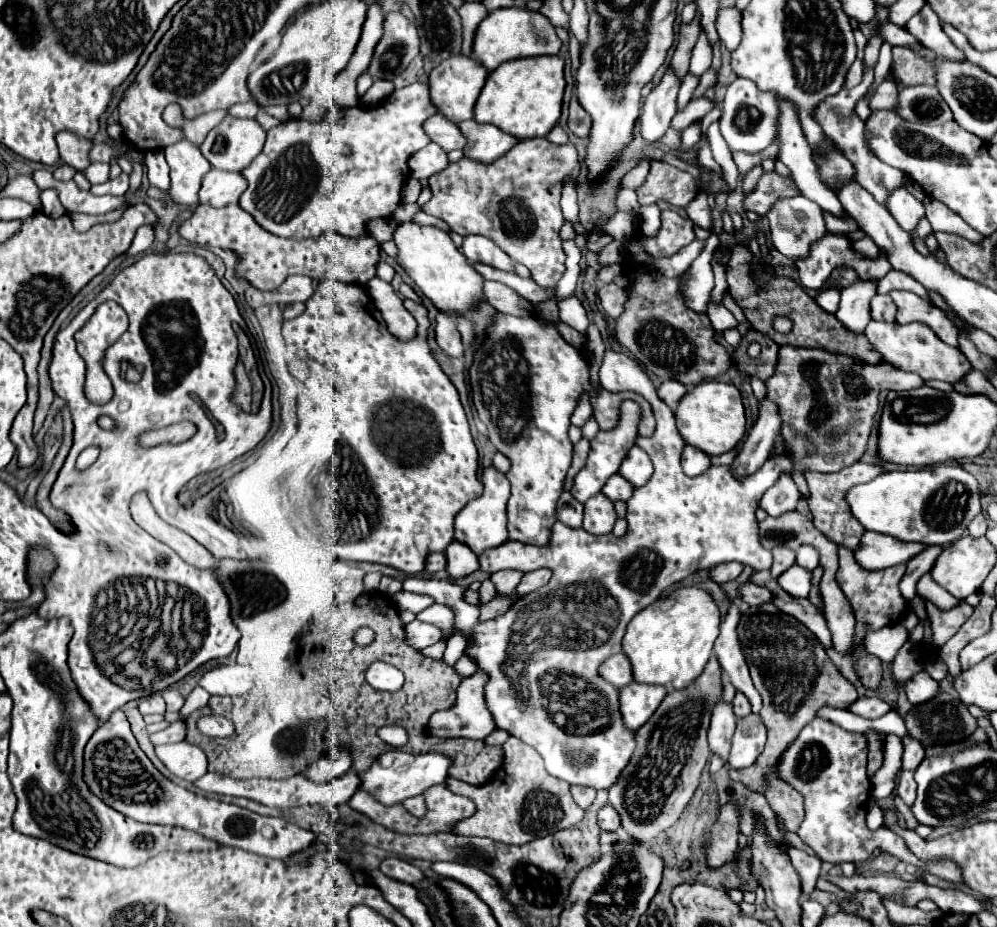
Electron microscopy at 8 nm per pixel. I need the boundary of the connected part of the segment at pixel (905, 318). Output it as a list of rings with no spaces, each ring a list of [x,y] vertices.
[[[895,290],[891,294],[895,306],[897,306],[897,314],[895,314],[895,322],[897,324],[911,324],[911,322],[923,322],[925,326],[929,326],[943,342],[949,342],[951,346],[959,346],[957,344],[957,336],[959,330],[955,328],[955,324],[937,308],[933,306],[929,300],[923,300],[911,292],[901,292]]]

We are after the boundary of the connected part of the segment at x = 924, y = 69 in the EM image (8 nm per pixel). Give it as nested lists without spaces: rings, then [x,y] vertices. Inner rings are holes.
[[[893,48],[893,70],[897,76],[897,82],[903,82],[907,86],[915,86],[915,84],[935,84],[935,72],[933,66],[915,56],[909,48]]]

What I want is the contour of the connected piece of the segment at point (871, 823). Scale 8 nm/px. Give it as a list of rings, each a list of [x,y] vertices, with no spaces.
[[[871,798],[869,800],[869,810],[867,810],[867,826],[871,828],[871,830],[877,830],[877,828],[881,828],[883,826],[883,812],[881,812],[881,808],[877,806],[877,802]]]

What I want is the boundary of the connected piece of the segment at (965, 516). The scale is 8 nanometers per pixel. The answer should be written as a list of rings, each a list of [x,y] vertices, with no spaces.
[[[935,466],[933,470],[893,470],[847,492],[853,516],[873,532],[895,536],[903,542],[951,544],[965,536],[969,522],[981,512],[977,480],[961,466]]]

